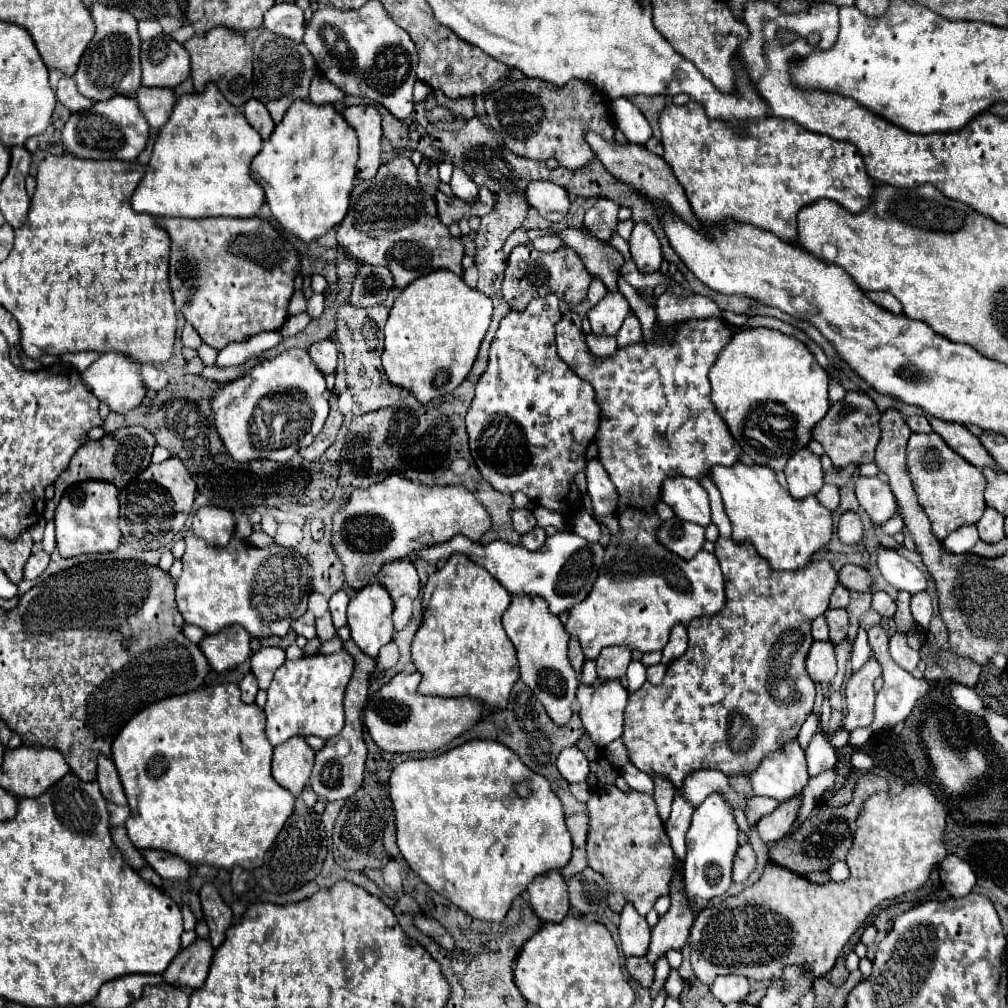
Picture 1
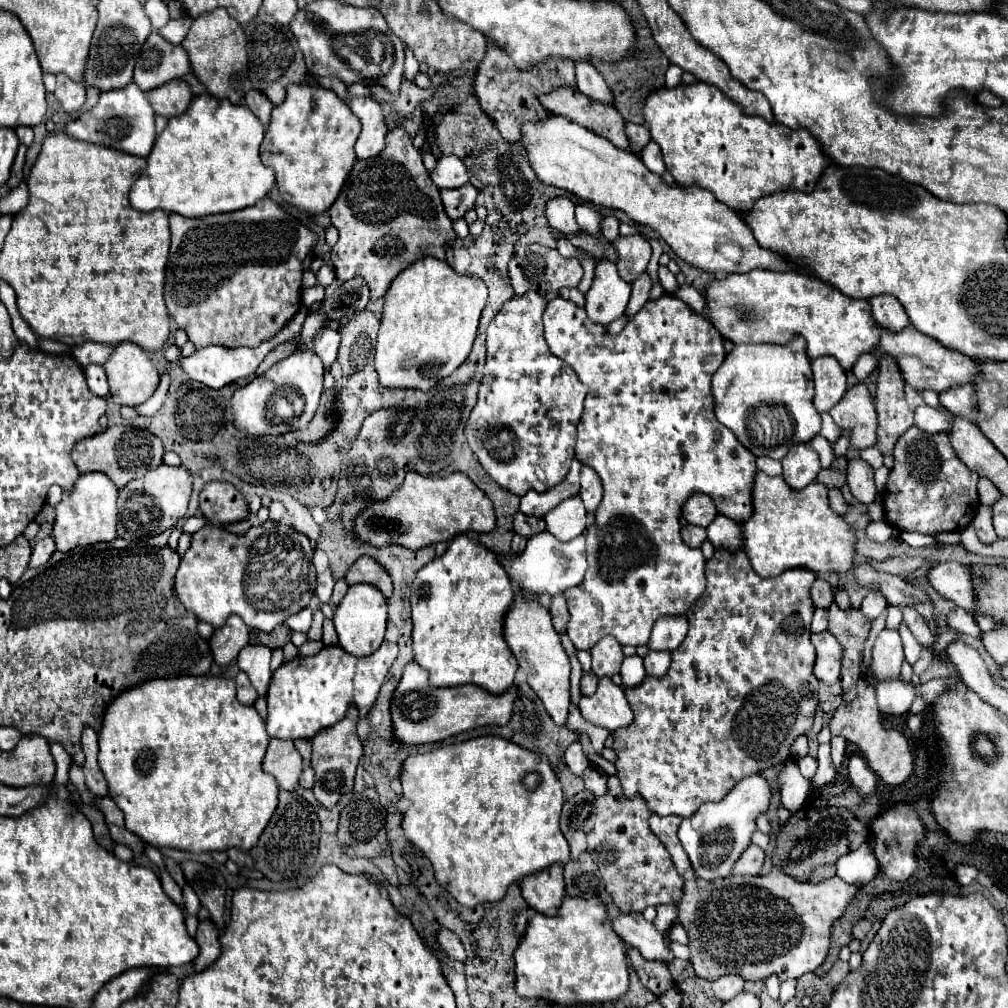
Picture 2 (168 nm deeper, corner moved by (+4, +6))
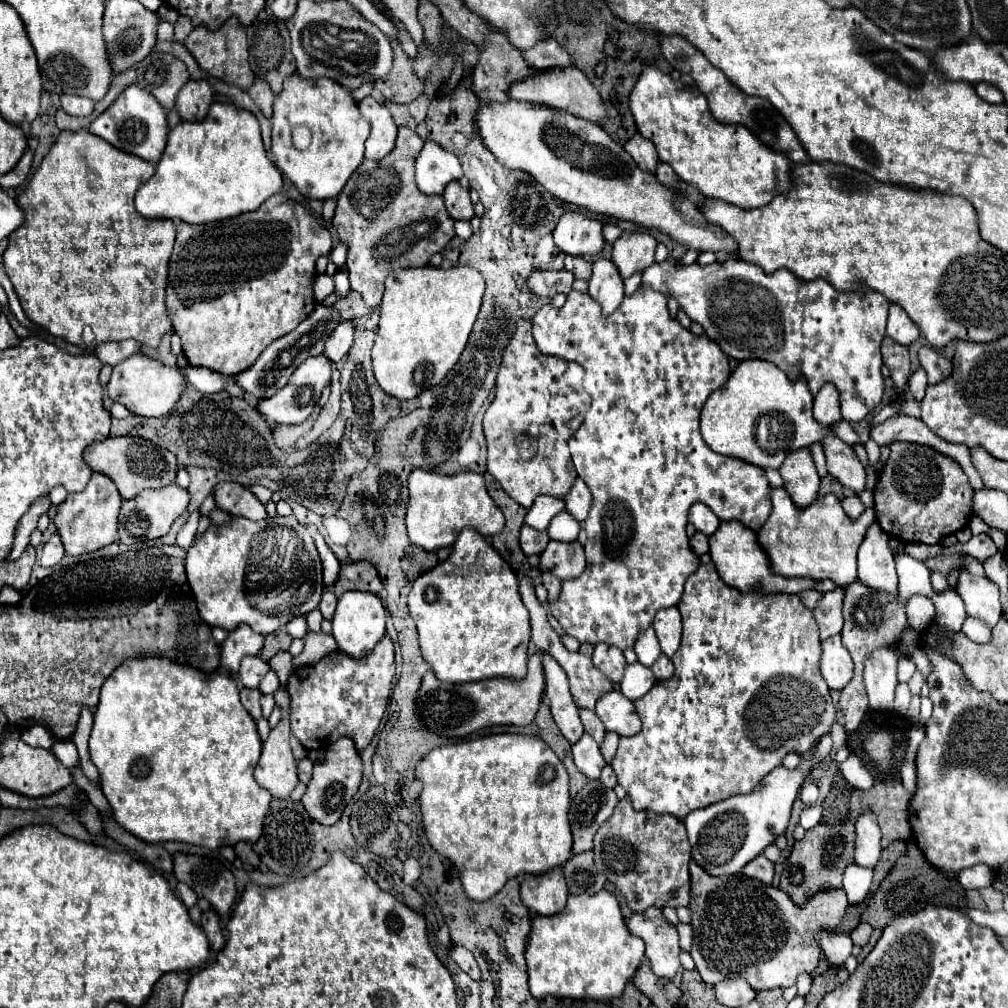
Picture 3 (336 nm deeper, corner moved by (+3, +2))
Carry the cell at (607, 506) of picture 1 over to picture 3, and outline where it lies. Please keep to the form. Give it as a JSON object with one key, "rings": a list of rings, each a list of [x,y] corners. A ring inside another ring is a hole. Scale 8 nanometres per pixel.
{"rings":[[[581,478],[575,480],[575,484],[571,486],[569,494],[565,496],[565,502],[567,502],[567,512],[571,512],[579,522],[583,522],[591,510],[591,502],[593,502],[593,496],[589,494],[589,488],[585,486],[585,482],[581,482]]]}

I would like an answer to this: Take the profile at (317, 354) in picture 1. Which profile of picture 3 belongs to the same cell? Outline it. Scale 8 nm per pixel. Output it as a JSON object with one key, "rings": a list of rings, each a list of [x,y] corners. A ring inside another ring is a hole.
{"rings":[[[341,322],[333,334],[329,336],[329,340],[325,342],[325,356],[331,360],[331,362],[339,362],[351,348],[353,344],[353,324],[351,322]]]}

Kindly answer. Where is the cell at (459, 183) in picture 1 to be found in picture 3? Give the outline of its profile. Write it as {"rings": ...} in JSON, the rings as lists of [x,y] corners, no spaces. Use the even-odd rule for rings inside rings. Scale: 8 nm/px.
{"rings":[[[427,140],[415,164],[417,186],[425,194],[443,194],[451,180],[463,176],[461,164],[453,152],[443,150],[439,144]]]}

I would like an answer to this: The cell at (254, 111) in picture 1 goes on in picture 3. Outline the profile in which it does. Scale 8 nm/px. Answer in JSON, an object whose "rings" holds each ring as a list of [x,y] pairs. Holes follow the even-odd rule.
{"rings":[[[257,80],[257,82],[249,88],[249,96],[251,96],[253,102],[261,108],[263,116],[265,116],[265,118],[271,118],[271,112],[273,112],[273,98],[275,98],[275,96],[273,96],[269,84]]]}

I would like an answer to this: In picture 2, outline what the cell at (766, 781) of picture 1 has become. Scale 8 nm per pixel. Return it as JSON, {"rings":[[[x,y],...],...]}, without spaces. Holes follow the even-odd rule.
{"rings":[[[792,758],[786,760],[788,766],[780,772],[780,792],[782,804],[788,812],[800,812],[810,796],[810,782],[800,774],[796,762]]]}

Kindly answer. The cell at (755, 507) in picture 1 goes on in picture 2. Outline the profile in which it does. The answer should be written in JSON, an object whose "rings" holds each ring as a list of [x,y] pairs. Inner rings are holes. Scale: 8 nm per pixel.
{"rings":[[[758,472],[754,482],[754,514],[742,522],[744,552],[762,578],[780,576],[786,570],[804,568],[820,572],[848,572],[856,558],[856,530],[838,516],[828,502],[828,488],[812,482],[804,490],[792,490],[782,476],[770,478]]]}

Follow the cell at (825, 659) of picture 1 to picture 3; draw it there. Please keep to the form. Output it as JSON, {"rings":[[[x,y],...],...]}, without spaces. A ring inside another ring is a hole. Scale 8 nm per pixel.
{"rings":[[[831,636],[823,640],[821,656],[821,676],[831,690],[841,690],[853,676],[853,662],[847,648],[841,644],[841,636]]]}

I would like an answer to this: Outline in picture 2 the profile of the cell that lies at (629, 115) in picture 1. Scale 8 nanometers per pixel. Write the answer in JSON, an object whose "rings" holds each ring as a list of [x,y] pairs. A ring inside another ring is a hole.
{"rings":[[[626,124],[626,136],[630,142],[630,150],[634,154],[640,154],[642,148],[650,142],[650,132],[646,126],[638,126],[638,124]]]}

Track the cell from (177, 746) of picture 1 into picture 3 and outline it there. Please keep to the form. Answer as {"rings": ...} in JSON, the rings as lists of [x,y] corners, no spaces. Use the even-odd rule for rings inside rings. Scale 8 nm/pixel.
{"rings":[[[131,658],[123,662],[105,680],[105,684],[101,686],[101,698],[95,710],[95,724],[89,738],[89,756],[97,764],[97,770],[101,776],[101,792],[109,800],[113,808],[113,818],[123,830],[151,844],[173,840],[173,842],[183,842],[183,844],[193,844],[193,846],[205,846],[209,850],[217,850],[221,846],[233,846],[237,842],[257,842],[257,838],[261,836],[263,820],[265,820],[265,814],[269,812],[269,802],[271,802],[269,790],[261,788],[253,778],[253,770],[259,762],[261,748],[263,748],[263,742],[259,738],[257,724],[251,718],[251,714],[243,710],[243,704],[239,700],[239,688],[231,676],[223,676],[217,672],[205,674],[191,666],[169,662],[167,658]]]}

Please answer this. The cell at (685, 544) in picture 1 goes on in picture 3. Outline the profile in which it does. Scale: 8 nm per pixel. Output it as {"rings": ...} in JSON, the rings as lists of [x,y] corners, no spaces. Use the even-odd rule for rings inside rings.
{"rings":[[[695,532],[693,536],[691,536],[691,548],[693,548],[693,552],[697,554],[697,556],[701,556],[701,554],[705,554],[707,550],[709,550],[709,542],[707,542],[709,538],[705,536],[705,534],[701,534],[701,532]]]}

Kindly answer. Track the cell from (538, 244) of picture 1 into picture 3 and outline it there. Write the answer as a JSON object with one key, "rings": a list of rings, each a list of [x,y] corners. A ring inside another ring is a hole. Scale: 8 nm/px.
{"rings":[[[567,254],[565,270],[575,274],[575,278],[579,278],[579,280],[585,280],[585,282],[591,280],[591,260],[587,260],[587,258],[573,258]]]}

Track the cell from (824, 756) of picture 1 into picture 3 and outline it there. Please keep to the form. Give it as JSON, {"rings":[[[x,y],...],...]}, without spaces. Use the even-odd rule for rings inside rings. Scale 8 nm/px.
{"rings":[[[807,780],[807,782],[803,782],[803,788],[801,788],[801,800],[803,800],[803,804],[813,804],[815,800],[817,800],[817,796],[819,796],[819,790],[817,790],[817,784],[815,782],[811,782],[811,780]]]}

